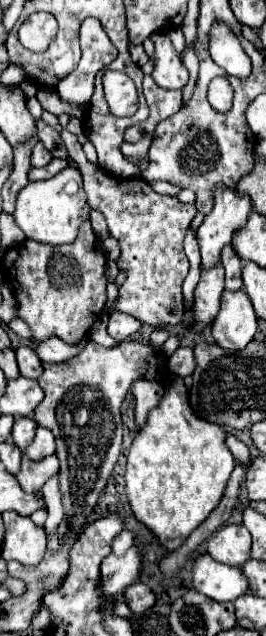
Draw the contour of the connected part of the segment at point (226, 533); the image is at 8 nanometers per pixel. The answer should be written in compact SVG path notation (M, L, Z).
M226 524L210 536L208 554L228 566L242 566L250 558L250 532L238 524Z

